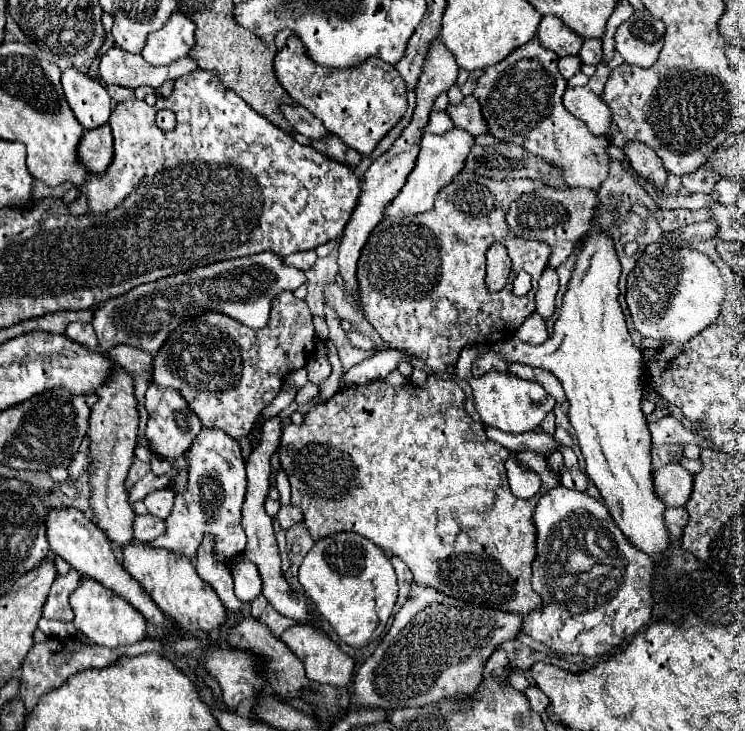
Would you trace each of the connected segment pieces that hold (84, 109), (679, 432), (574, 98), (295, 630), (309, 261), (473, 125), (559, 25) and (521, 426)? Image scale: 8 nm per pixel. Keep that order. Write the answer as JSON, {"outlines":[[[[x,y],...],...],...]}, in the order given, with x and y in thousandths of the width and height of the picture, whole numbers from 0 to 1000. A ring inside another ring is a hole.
{"outlines":[[[[91,94],[83,100],[83,119],[94,149],[113,176],[129,176],[145,166],[150,155],[148,130],[129,108],[105,94]]],[[[894,568],[889,573],[883,573],[881,579],[872,581],[872,592],[875,592],[875,606],[878,609],[889,609],[889,606],[902,606],[902,609],[921,609],[921,606],[934,606],[940,611],[953,611],[950,603],[942,603],[937,595],[932,595],[929,590],[923,590],[913,573]]],[[[789,116],[787,119],[762,119],[757,127],[757,146],[784,166],[797,185],[816,185],[821,171],[821,152],[813,138],[805,135]]],[[[400,852],[400,855],[389,858],[389,860],[384,860],[376,874],[408,907],[408,915],[411,915],[411,923],[413,923],[416,932],[430,932],[435,937],[454,937],[459,943],[470,943],[478,907],[475,907],[472,899],[467,899],[462,891],[456,891],[454,880],[448,880],[432,860],[424,860],[424,858],[413,855],[413,852]]],[[[405,343],[405,346],[387,349],[387,352],[381,354],[381,360],[384,360],[384,363],[392,363],[392,365],[400,365],[400,368],[413,371],[413,368],[421,363],[421,357],[424,357],[424,354],[427,354],[427,352],[424,352],[424,346],[421,346],[421,343]]],[[[628,130],[615,144],[601,144],[599,155],[604,157],[609,174],[628,179],[631,185],[647,185],[652,182],[652,168],[644,155],[644,144],[636,130]]],[[[730,23],[722,37],[722,53],[728,64],[746,70],[749,78],[776,75],[784,53],[760,37],[749,23]]],[[[658,508],[642,518],[634,518],[636,532],[636,554],[650,581],[666,584],[679,592],[706,592],[717,590],[728,573],[741,565],[746,549],[741,540],[736,540],[725,524],[717,521],[701,521],[693,513],[685,510],[666,510]]]]}

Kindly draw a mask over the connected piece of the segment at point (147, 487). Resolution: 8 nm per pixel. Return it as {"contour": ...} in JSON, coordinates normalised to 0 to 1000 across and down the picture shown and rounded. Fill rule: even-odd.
{"contour":[[[201,644],[199,650],[193,650],[193,653],[172,672],[172,688],[180,691],[183,685],[191,685],[199,674],[204,674],[204,672],[209,672],[209,669],[217,669],[217,666],[226,666],[228,658],[234,655],[234,647],[236,647],[236,644],[231,644],[231,647],[226,647],[226,650],[207,650],[207,647]]]}

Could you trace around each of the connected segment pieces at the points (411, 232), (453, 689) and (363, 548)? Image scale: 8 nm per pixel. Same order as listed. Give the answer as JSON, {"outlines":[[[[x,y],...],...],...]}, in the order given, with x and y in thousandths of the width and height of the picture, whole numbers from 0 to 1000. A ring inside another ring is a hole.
{"outlines":[[[[620,234],[615,242],[609,242],[609,248],[604,253],[599,253],[588,267],[585,267],[585,278],[583,278],[583,286],[569,291],[569,294],[553,294],[553,297],[540,297],[540,300],[523,300],[523,297],[515,297],[497,319],[491,335],[486,338],[486,346],[483,346],[483,354],[481,354],[481,398],[483,398],[483,412],[486,412],[486,425],[489,425],[489,434],[499,442],[499,447],[510,456],[510,461],[515,466],[521,466],[526,475],[534,475],[534,477],[545,477],[550,480],[556,488],[561,488],[564,494],[569,494],[572,502],[577,502],[577,508],[588,508],[588,510],[599,510],[599,502],[604,499],[612,499],[615,494],[615,486],[617,480],[626,475],[626,472],[660,472],[660,469],[668,469],[668,466],[682,466],[685,461],[690,461],[693,450],[701,445],[701,439],[717,428],[717,401],[719,401],[719,390],[722,390],[722,382],[728,376],[728,371],[733,368],[733,360],[736,360],[736,349],[738,349],[738,338],[733,338],[733,332],[725,332],[725,330],[703,330],[703,327],[690,327],[685,324],[682,319],[682,311],[679,311],[679,302],[677,302],[677,294],[679,294],[679,286],[682,280],[703,261],[717,261],[722,259],[728,250],[725,248],[714,248],[714,245],[682,245],[682,248],[663,248],[663,245],[655,245],[655,242],[644,242],[644,239],[636,239],[631,234]],[[660,332],[679,332],[679,341],[682,341],[682,352],[687,357],[687,373],[685,373],[685,384],[679,387],[679,393],[668,401],[655,401],[652,390],[650,390],[650,365],[652,365],[652,341],[660,335]],[[698,371],[706,371],[711,379],[714,379],[714,395],[703,404],[703,406],[693,406],[687,401],[687,382],[698,373]]],[[[553,798],[548,822],[532,839],[507,888],[478,918],[475,970],[569,967],[593,956],[617,956],[642,943],[655,899],[668,882],[701,863],[701,841],[631,828]]],[[[451,729],[430,737],[408,762],[400,795],[424,839],[448,858],[462,880],[478,888],[513,869],[534,817],[523,765],[499,740],[478,729]]]]}

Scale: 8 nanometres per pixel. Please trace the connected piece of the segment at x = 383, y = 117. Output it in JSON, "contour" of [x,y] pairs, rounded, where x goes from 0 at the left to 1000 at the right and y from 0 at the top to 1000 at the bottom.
{"contour":[[[397,48],[387,51],[384,62],[368,81],[376,116],[400,144],[411,146],[421,160],[427,160],[443,182],[454,185],[483,212],[497,212],[507,193],[537,166],[548,146],[545,114],[540,114],[532,92],[513,86],[513,81],[491,81],[491,86],[486,86],[486,92],[475,92],[475,97],[448,97],[443,92],[427,92],[408,70],[411,67]]]}

